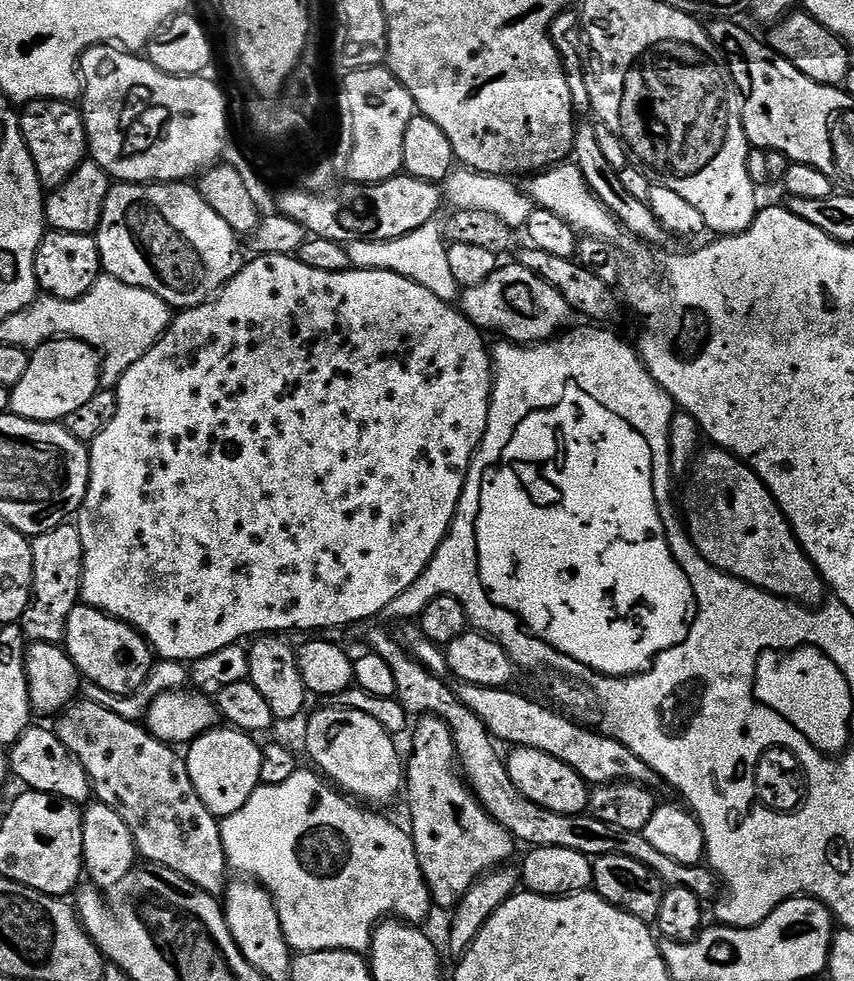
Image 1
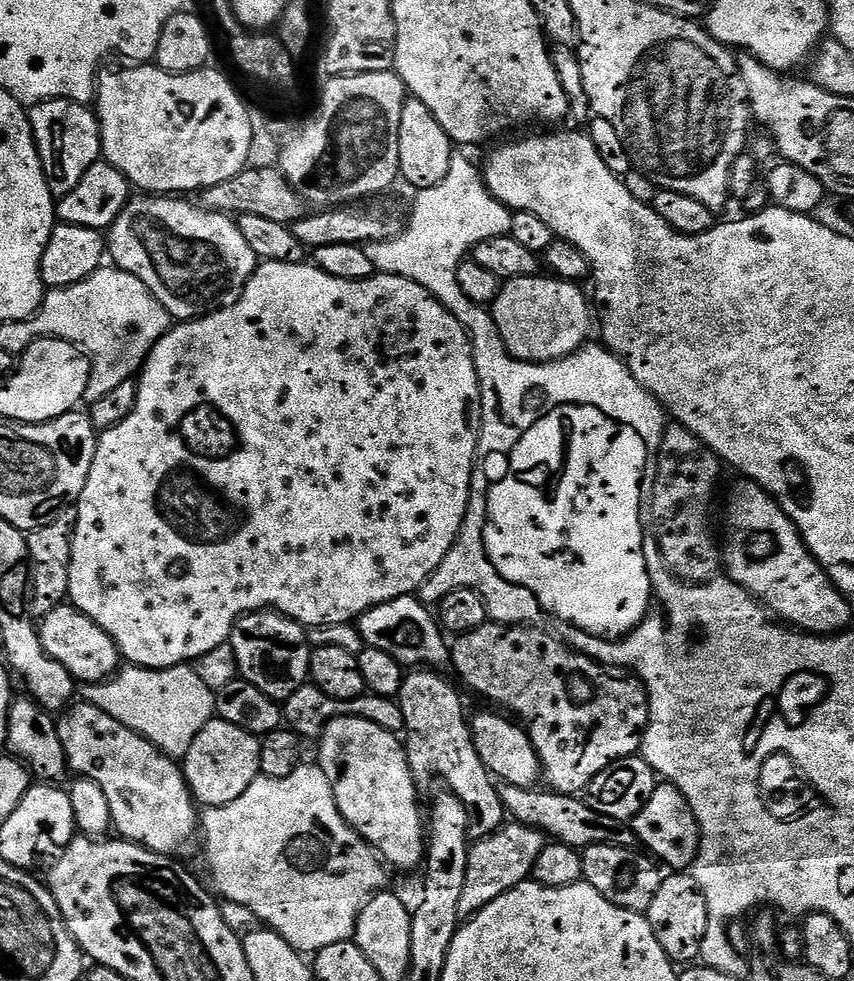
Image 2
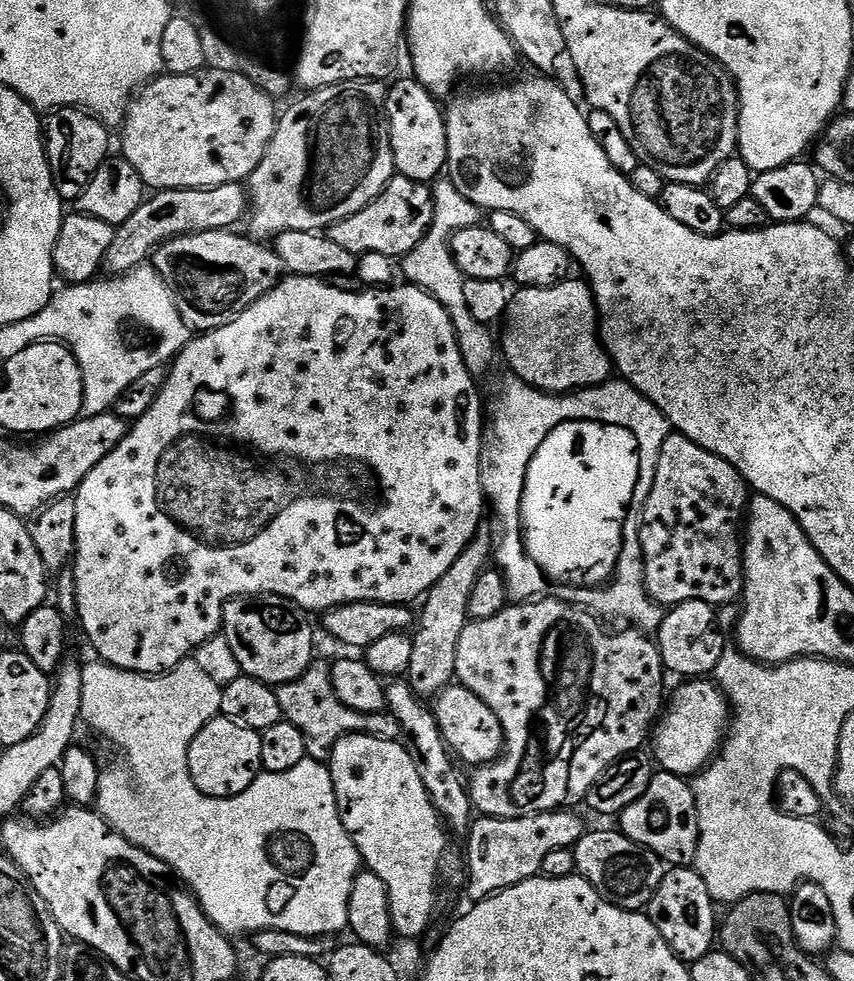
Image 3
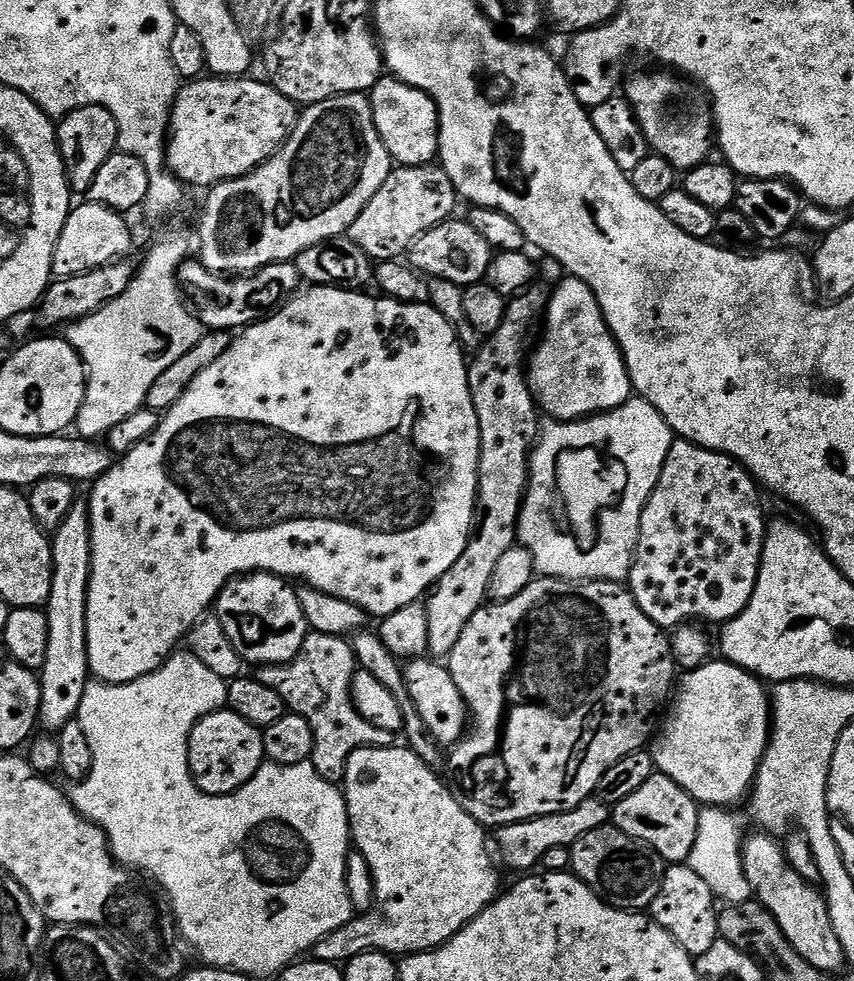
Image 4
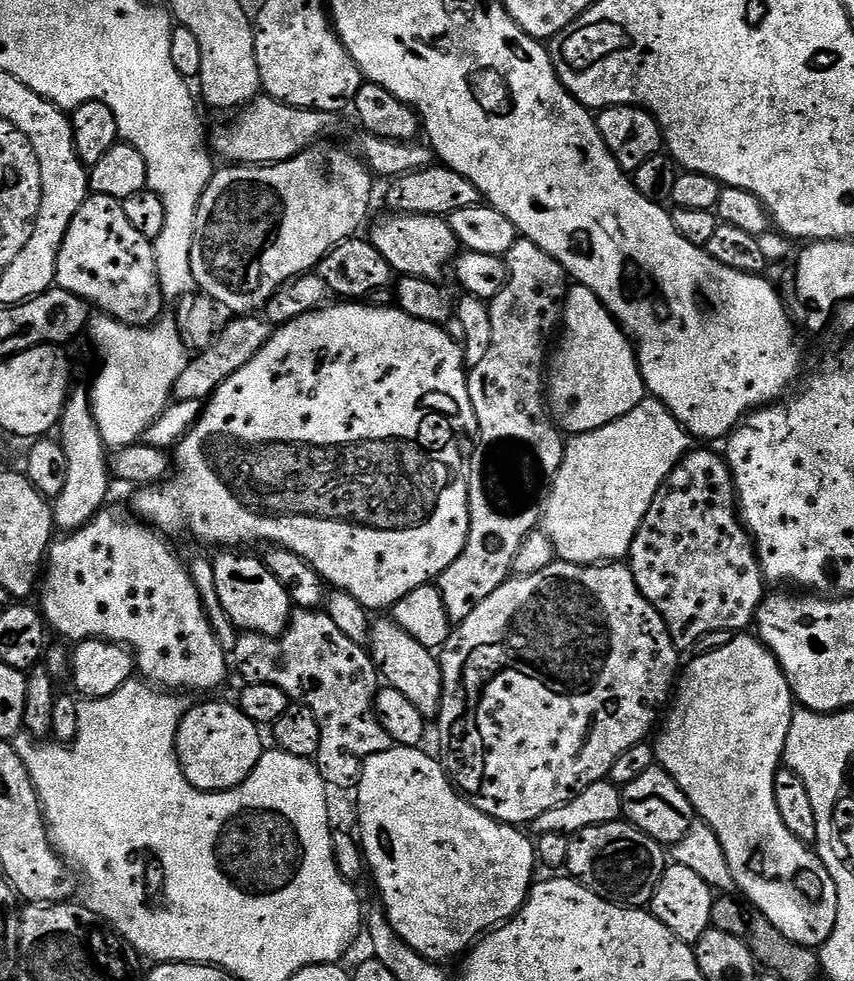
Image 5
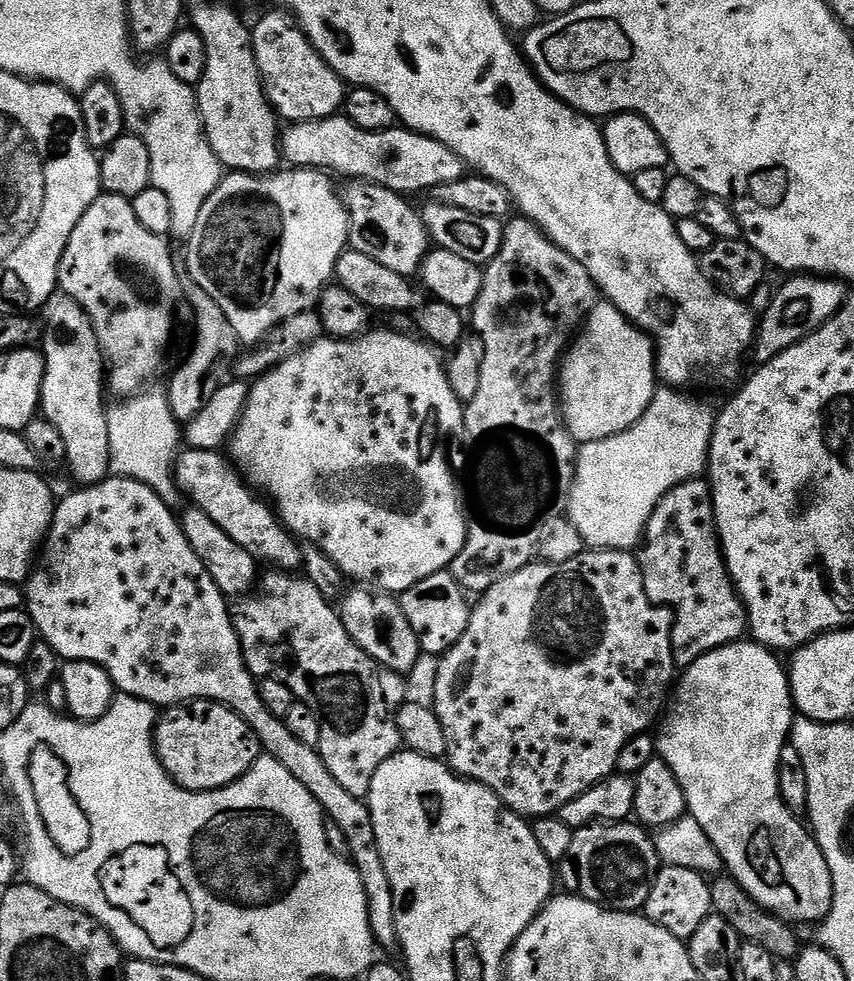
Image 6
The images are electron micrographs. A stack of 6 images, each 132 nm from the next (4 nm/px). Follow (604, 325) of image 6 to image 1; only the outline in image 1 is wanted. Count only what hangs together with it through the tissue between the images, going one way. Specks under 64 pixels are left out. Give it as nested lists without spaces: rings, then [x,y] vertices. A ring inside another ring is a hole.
[[[512,262],[505,268],[504,265],[497,267],[496,272],[486,278],[486,282],[464,288],[458,308],[477,328],[485,333],[497,332],[508,339],[505,341],[516,346],[535,346],[553,339],[570,317],[566,298],[562,298],[562,294],[541,276],[526,270],[518,262]]]

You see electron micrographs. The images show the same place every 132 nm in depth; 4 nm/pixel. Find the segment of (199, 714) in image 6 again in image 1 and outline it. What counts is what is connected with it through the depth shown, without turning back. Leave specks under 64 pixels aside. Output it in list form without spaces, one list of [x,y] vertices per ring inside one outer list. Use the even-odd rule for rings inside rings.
[[[217,726],[211,732],[204,732],[197,740],[192,741],[186,748],[186,763],[190,782],[194,782],[194,790],[202,802],[218,818],[223,818],[242,810],[254,794],[256,788],[261,787],[260,775],[262,774],[262,754],[260,753],[261,745],[255,744],[253,737],[249,733],[241,732],[231,726]]]

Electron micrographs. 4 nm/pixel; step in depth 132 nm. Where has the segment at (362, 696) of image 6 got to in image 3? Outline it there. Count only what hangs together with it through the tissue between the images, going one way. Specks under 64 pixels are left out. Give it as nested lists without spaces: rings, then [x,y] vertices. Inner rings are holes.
[[[313,662],[296,680],[282,684],[276,688],[278,706],[282,706],[285,720],[289,720],[306,738],[306,750],[309,760],[327,761],[330,750],[344,736],[373,736],[383,740],[399,741],[402,729],[398,718],[385,710],[378,714],[362,714],[358,710],[350,710],[350,706],[342,706],[338,702],[338,694],[330,687],[330,668],[326,663]]]

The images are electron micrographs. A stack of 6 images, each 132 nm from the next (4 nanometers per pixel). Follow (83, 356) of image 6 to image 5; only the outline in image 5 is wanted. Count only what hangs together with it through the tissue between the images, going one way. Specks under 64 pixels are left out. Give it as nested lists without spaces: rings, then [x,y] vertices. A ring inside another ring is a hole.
[[[73,391],[69,395],[64,413],[60,416],[58,439],[66,454],[70,471],[66,477],[66,487],[52,504],[52,523],[61,533],[67,534],[86,526],[109,503],[110,452],[104,446],[104,439],[98,430],[98,422],[92,413],[92,402],[87,391]]]

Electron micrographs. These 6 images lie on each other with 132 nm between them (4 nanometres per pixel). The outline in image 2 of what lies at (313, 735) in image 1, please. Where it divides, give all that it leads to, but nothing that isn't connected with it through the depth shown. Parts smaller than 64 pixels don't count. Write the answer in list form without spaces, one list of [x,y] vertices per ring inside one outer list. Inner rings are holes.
[[[337,714],[325,723],[319,744],[318,766],[334,790],[344,821],[393,869],[419,869],[426,856],[426,820],[420,817],[418,789],[397,733],[382,730],[366,718]]]

